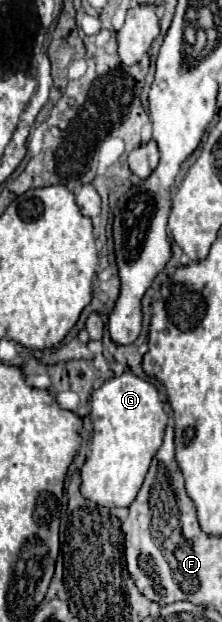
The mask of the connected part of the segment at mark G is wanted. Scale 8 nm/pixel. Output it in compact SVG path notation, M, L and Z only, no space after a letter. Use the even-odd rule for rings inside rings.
M124 372L120 376L114 376L110 380L106 380L102 386L98 386L92 392L92 438L90 438L90 456L86 458L84 466L82 466L82 484L80 484L80 492L84 498L112 508L112 506L130 506L144 482L144 476L148 472L148 466L156 454L156 450L162 446L162 438L164 438L164 428L168 424L168 414L162 410L162 400L158 396L158 390L138 378L132 372Z

